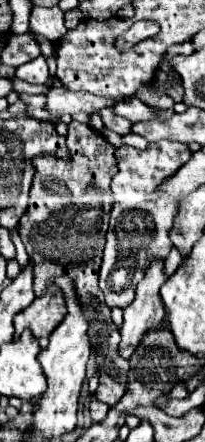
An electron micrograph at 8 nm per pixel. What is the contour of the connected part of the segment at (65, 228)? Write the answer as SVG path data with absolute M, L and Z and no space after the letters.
M91 131L91 139L71 135L67 139L67 147L71 151L73 161L71 163L59 163L57 159L51 159L51 155L41 155L35 159L35 169L39 175L35 175L35 183L31 187L31 199L29 199L29 209L19 221L19 233L21 241L25 243L25 249L31 259L35 259L35 295L39 297L47 283L67 275L73 279L75 285L75 295L81 305L83 315L87 317L89 323L89 339L91 347L97 357L97 369L99 369L99 387L95 391L95 397L99 401L105 401L109 405L115 405L117 401L125 395L127 391L127 375L129 375L129 361L121 359L119 355L119 329L115 327L111 319L111 309L105 305L103 291L99 289L99 267L101 267L101 257L103 257L103 247L105 247L105 233L107 233L107 221L109 221L109 209L111 209L111 199L109 199L109 181L117 173L117 163L115 163L115 147L97 131Z

